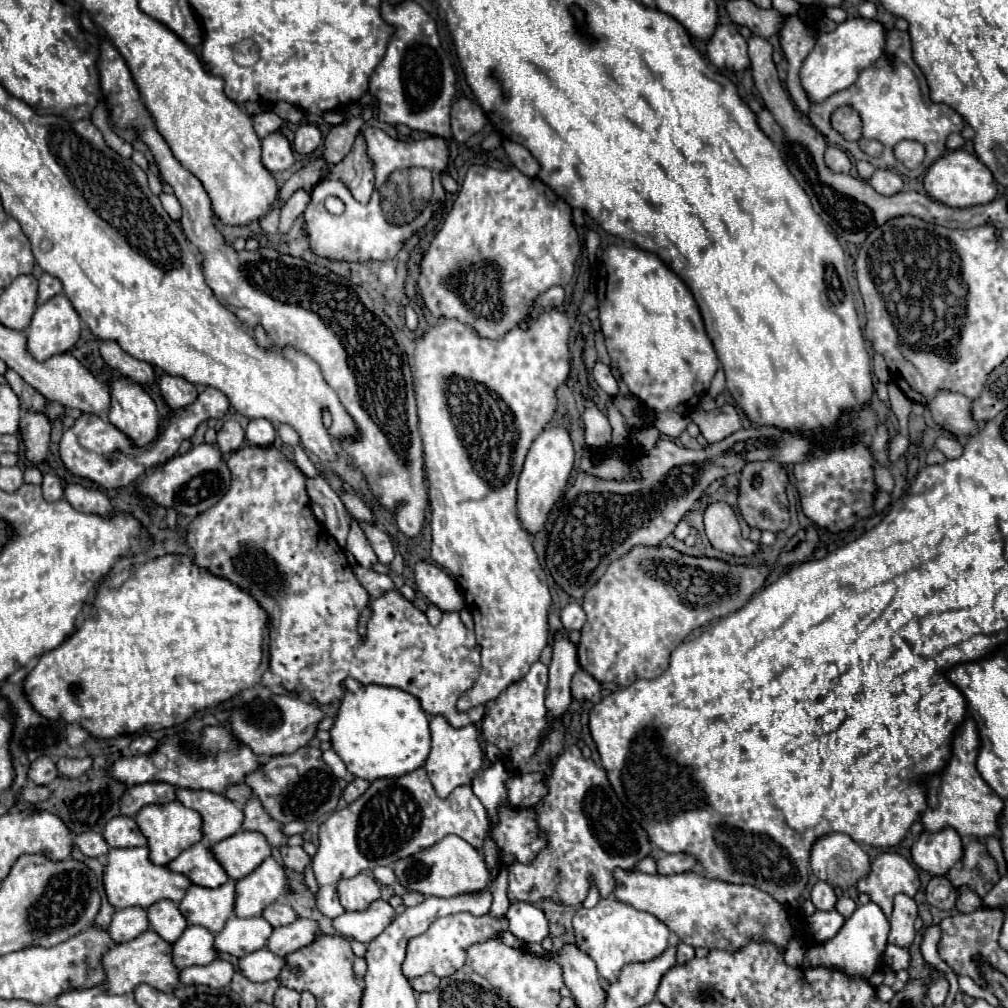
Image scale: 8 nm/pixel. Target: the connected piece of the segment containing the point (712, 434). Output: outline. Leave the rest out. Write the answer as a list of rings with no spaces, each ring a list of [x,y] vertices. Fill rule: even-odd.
[[[723,405],[721,409],[713,409],[709,413],[695,409],[691,413],[691,419],[699,425],[701,435],[707,439],[707,443],[717,443],[741,429],[741,419],[731,405]]]

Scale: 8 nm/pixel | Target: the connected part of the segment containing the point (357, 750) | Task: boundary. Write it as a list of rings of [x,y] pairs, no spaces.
[[[355,679],[345,681],[345,697],[331,729],[333,751],[347,769],[361,779],[391,779],[423,767],[431,751],[427,713],[415,695],[383,685],[363,685]]]

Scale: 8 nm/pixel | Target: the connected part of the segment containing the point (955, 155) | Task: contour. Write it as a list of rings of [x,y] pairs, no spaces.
[[[965,149],[949,151],[943,157],[939,157],[927,171],[925,179],[925,191],[935,201],[947,205],[947,207],[973,207],[993,201],[997,195],[997,183],[991,175],[991,171],[973,155],[969,155]]]

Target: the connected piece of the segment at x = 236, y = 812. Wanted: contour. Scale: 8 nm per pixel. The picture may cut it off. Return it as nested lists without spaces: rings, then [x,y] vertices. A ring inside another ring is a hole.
[[[177,789],[177,801],[201,813],[203,835],[211,845],[235,835],[241,829],[243,811],[235,803],[229,803],[225,795],[211,791]]]

